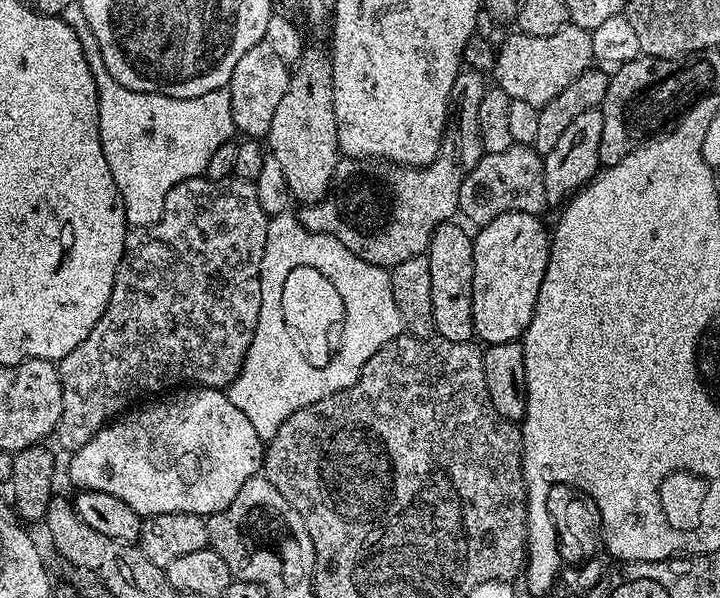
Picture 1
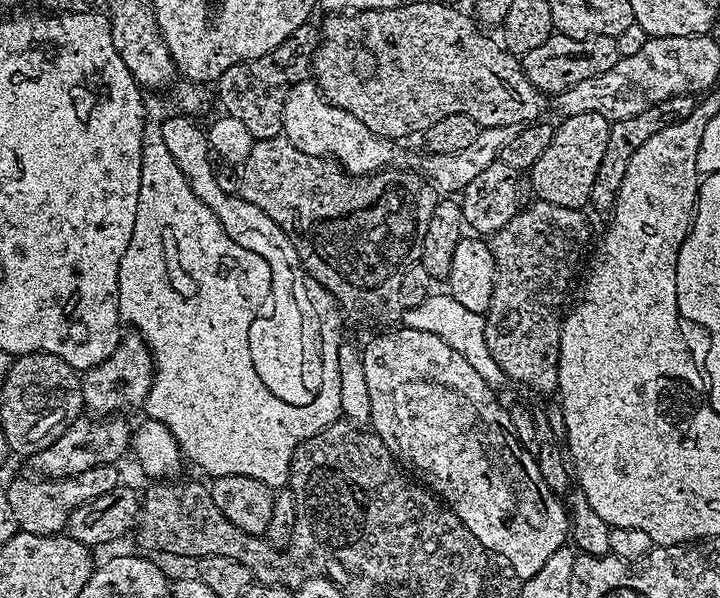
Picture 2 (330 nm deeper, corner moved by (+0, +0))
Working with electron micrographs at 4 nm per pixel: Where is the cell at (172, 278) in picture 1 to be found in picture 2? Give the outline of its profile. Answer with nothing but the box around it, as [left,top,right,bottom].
[80,334,153,417]

